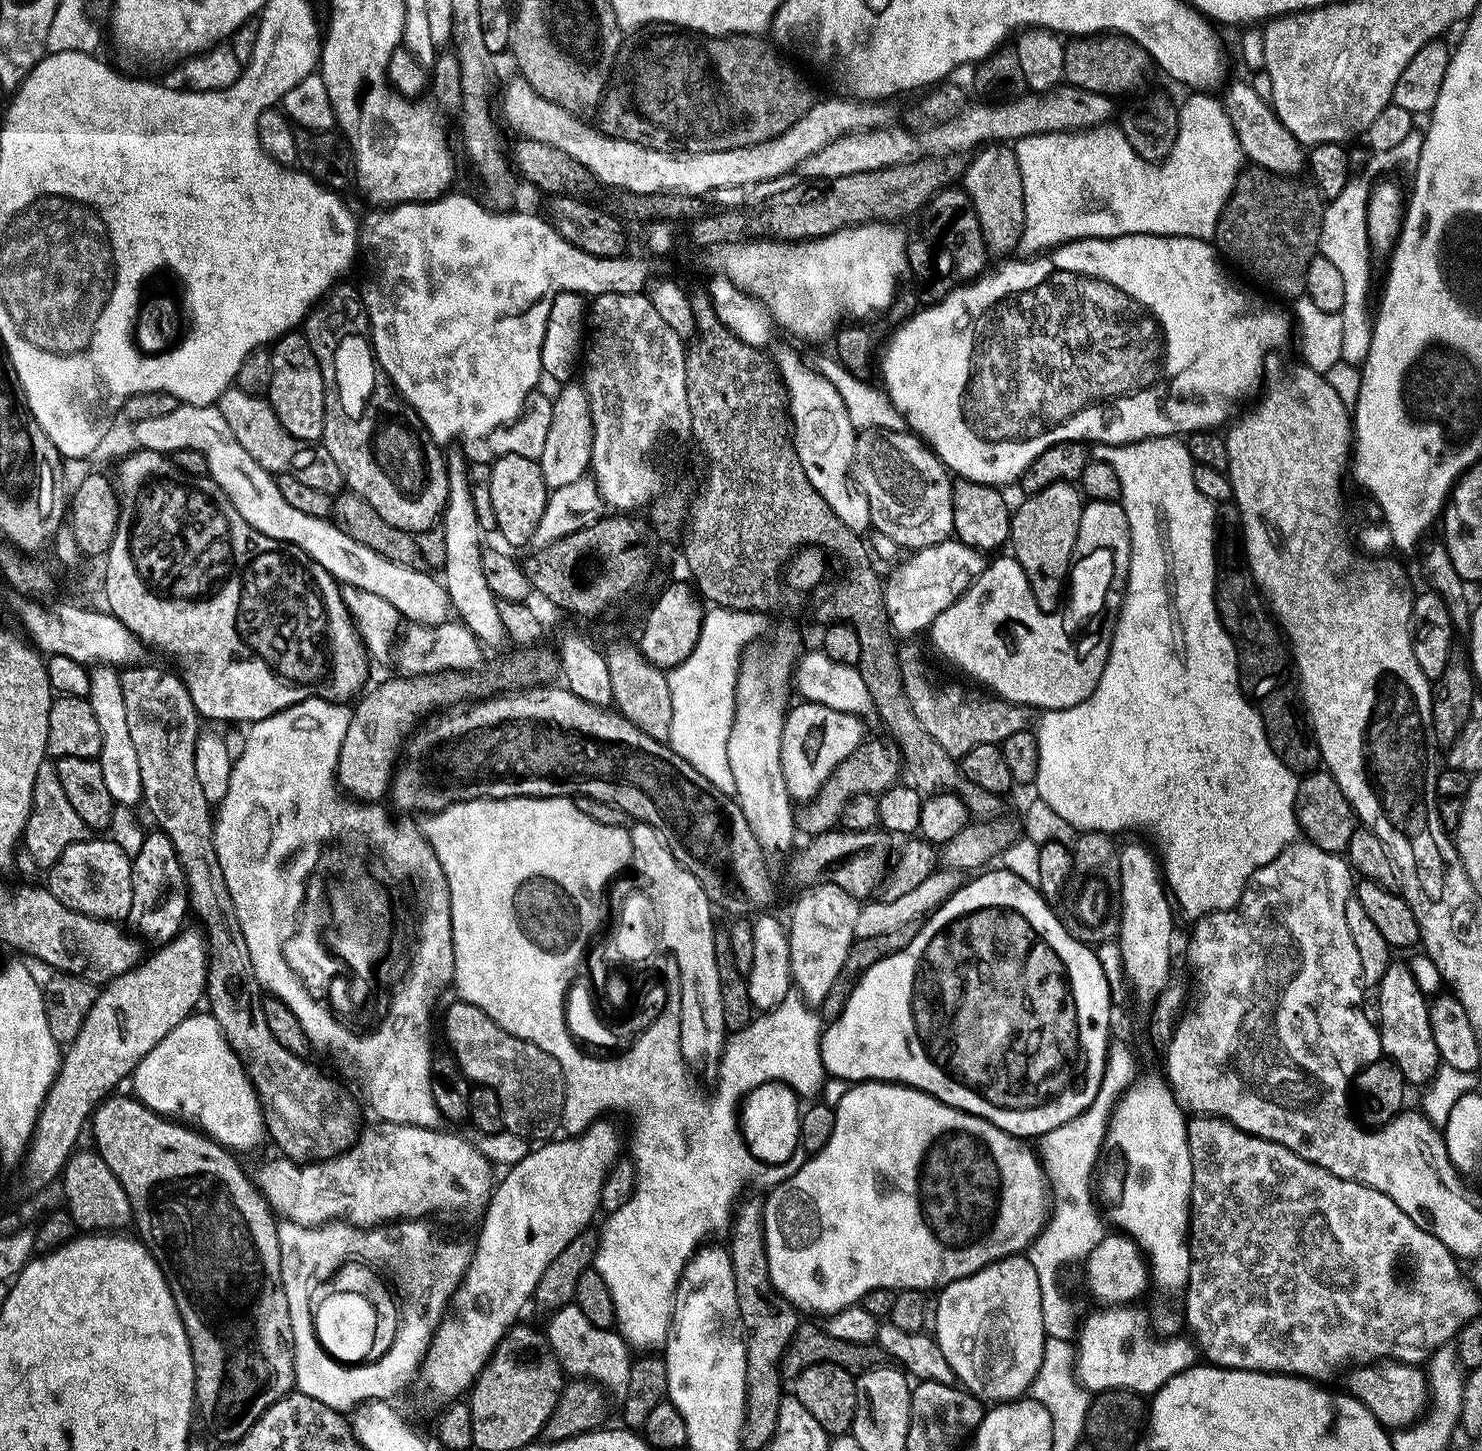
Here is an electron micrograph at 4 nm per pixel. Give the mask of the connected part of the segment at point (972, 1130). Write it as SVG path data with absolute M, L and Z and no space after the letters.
M856 1082L849 1087L847 1094L842 1098L842 1102L838 1102L835 1106L836 1121L834 1122L834 1134L830 1134L830 1142L826 1142L826 1146L820 1152L809 1155L808 1161L793 1174L789 1180L784 1180L768 1197L763 1197L762 1207L764 1210L764 1245L766 1246L766 1262L768 1263L768 1273L772 1279L772 1284L782 1295L789 1300L801 1313L804 1312L821 1312L822 1317L828 1318L833 1313L840 1312L844 1308L852 1305L859 1305L862 1298L867 1292L872 1292L875 1288L892 1288L899 1289L921 1289L939 1290L945 1284L966 1278L970 1274L974 1274L978 1270L982 1270L987 1264L992 1264L996 1260L1001 1260L1003 1256L1015 1256L1023 1253L1028 1245L1040 1235L1044 1228L1044 1224L1048 1221L1048 1213L1050 1211L1050 1189L1048 1187L1048 1179L1044 1177L1044 1167L1040 1164L1039 1155L1035 1151L1032 1152L1027 1148L1025 1141L1018 1136L1011 1136L1009 1132L1002 1131L996 1123L990 1120L983 1120L980 1116L975 1116L969 1112L958 1110L954 1106L946 1106L940 1100L935 1100L933 1096L928 1096L924 1092L920 1092L916 1088L910 1088L903 1084L895 1082Z

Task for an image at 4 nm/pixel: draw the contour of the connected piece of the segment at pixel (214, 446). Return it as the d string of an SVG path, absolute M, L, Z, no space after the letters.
M177 403L171 414L162 418L146 418L146 422L131 425L132 436L137 445L146 450L173 454L179 448L189 448L192 452L204 456L204 464L212 475L211 483L246 518L254 530L266 534L284 544L293 544L303 550L318 566L325 568L341 585L349 584L361 590L378 594L400 611L405 621L418 624L440 624L450 616L447 590L431 571L418 570L410 565L400 565L388 561L369 546L356 542L336 527L331 519L320 519L294 510L282 498L273 473L266 471L230 434L226 418L222 418L219 407L210 404Z

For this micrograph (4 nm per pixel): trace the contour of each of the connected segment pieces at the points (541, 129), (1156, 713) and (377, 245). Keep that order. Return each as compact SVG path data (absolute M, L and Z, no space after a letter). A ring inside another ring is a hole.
M519 74L507 82L502 98L502 112L505 120L518 132L521 137L533 139L536 142L549 143L568 154L574 162L580 164L585 173L587 171L594 179L610 188L621 188L624 194L650 196L662 192L680 192L684 196L707 197L712 192L722 187L738 187L747 189L748 184L764 184L767 180L776 180L787 172L795 173L800 164L810 154L822 150L830 142L834 142L839 136L848 136L852 132L871 132L877 128L889 127L893 122L891 103L877 102L874 100L862 100L859 98L847 98L836 96L833 100L817 99L812 107L790 126L778 138L758 142L754 146L738 146L730 150L710 150L709 152L667 152L666 150L654 150L650 146L642 146L638 142L626 142L622 138L607 136L597 127L583 124L581 117L573 112L567 112L562 106L542 98Z
M1155 436L1154 438L1146 438L1139 440L1133 444L1098 444L1091 449L1090 456L1092 460L1101 460L1108 463L1113 468L1115 474L1118 474L1118 482L1120 483L1120 499L1119 503L1124 505L1126 510L1126 522L1130 522L1130 562L1126 573L1126 583L1122 588L1122 599L1119 601L1118 609L1120 608L1120 617L1116 620L1116 629L1113 630L1112 636L1110 632L1110 643L1107 645L1108 661L1106 662L1106 670L1102 670L1102 678L1098 682L1098 686L1094 690L1094 694L1090 694L1090 698L1086 698L1086 702L1082 702L1078 706L1070 706L1062 710L1054 710L1053 712L1045 711L1044 716L1035 725L1034 731L1036 739L1040 741L1038 746L1038 774L1034 785L1035 795L1050 806L1054 813L1059 817L1064 818L1074 829L1083 832L1105 832L1116 834L1119 828L1148 828L1148 832L1157 840L1158 843L1164 844L1164 860L1162 856L1162 876L1166 881L1167 887L1172 888L1176 892L1180 892L1180 908L1186 915L1191 918L1199 918L1205 916L1207 912L1221 912L1227 908L1233 908L1240 900L1240 895L1244 893L1244 887L1248 885L1248 879L1251 878L1252 872L1258 870L1266 862L1270 862L1283 848L1289 847L1297 839L1298 829L1296 826L1296 786L1298 783L1297 773L1291 772L1286 765L1278 758L1278 754L1274 754L1274 750L1270 750L1269 744L1264 744L1262 733L1260 733L1260 720L1256 720L1256 716L1252 716L1252 711L1249 708L1244 708L1244 700L1240 700L1240 692L1236 692L1236 668L1232 668L1232 644L1228 644L1224 632L1220 632L1220 624L1216 624L1216 616L1212 616L1212 508L1213 501L1208 501L1206 497L1200 493L1201 485L1194 478L1192 473L1194 461L1187 443L1180 436ZM1184 772L1192 772L1192 780L1188 780L1188 776Z
M445 194L438 200L421 200L414 204L393 204L391 206L381 207L379 210L372 210L368 217L363 217L362 223L359 225L360 242L359 247L362 249L362 264L364 260L364 288L362 287L362 299L364 302L364 310L368 319L368 329L370 339L372 341L372 348L376 351L376 363L379 371L384 372L387 383L398 393L399 399L405 405L408 404L413 408L415 419L419 421L425 432L441 446L447 446L451 440L480 440L483 441L491 434L495 428L508 425L512 421L518 419L520 413L524 410L524 404L528 401L528 397L533 392L537 391L539 380L542 380L543 366L542 366L542 350L543 350L543 336L546 334L547 319L550 318L551 304L554 302L560 292L577 292L585 298L595 298L604 295L607 292L635 292L643 293L644 287L644 264L640 260L628 260L627 255L611 256L610 258L602 258L594 254L586 254L586 250L578 250L578 246L574 246L570 242L566 242L566 238L562 238L562 234L556 232L556 228L543 215L535 216L532 212L508 212L505 216L499 216L496 212L487 212L482 205L476 200L471 200L468 196L452 196L453 194Z

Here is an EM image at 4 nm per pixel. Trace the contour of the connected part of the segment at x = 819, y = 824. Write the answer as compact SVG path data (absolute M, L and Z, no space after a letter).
M869 739L860 744L835 768L826 778L826 782L820 788L820 792L812 800L803 805L804 808L795 813L794 824L797 829L805 832L805 837L820 836L824 832L831 832L841 823L841 816L847 808L847 804L858 794L881 794L887 791L901 779L902 760L895 751L893 753L884 744Z

